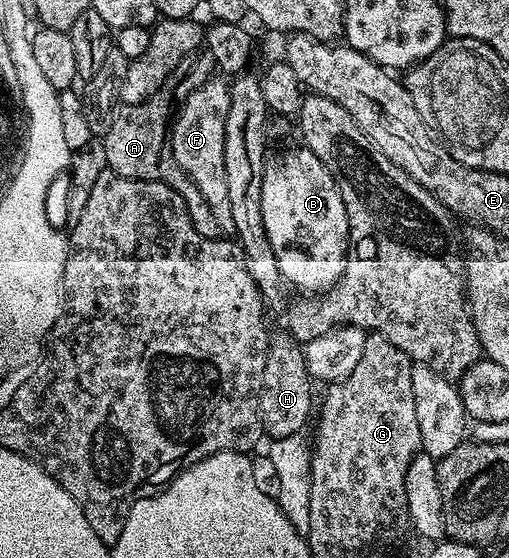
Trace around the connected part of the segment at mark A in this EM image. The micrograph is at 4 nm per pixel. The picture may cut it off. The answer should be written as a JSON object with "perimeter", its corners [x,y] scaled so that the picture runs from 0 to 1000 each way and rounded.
{"perimeter":[[[407,91],[387,93],[381,106],[363,108],[350,118],[330,151],[318,154],[301,174],[287,177],[277,188],[244,188],[238,203],[234,197],[222,208],[218,228],[200,246],[212,287],[210,301],[218,308],[265,324],[316,324],[336,332],[342,342],[350,342],[350,349],[358,349],[369,373],[373,400],[381,400],[381,414],[407,425],[432,425],[436,414],[428,407],[428,392],[420,392],[413,371],[405,371],[405,357],[397,357],[389,335],[381,335],[381,328],[358,306],[358,299],[346,296],[338,276],[334,226],[342,215],[338,167],[348,167],[348,176],[354,177],[373,172],[418,136],[422,124],[420,106]]]}

